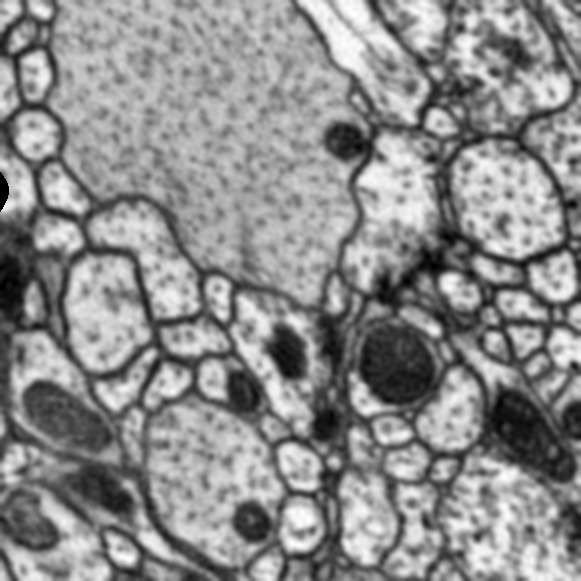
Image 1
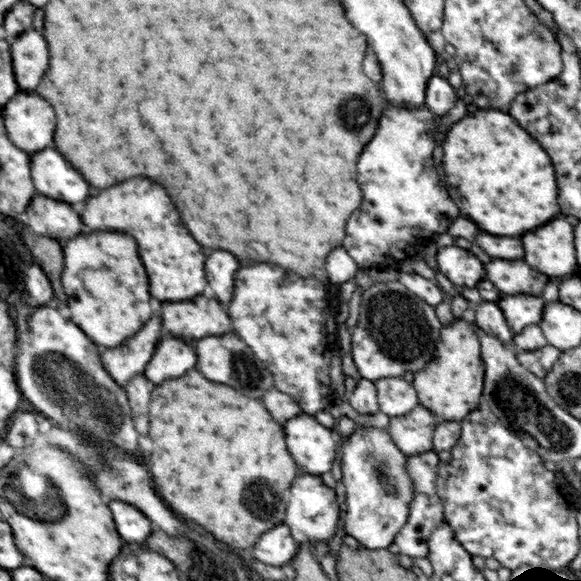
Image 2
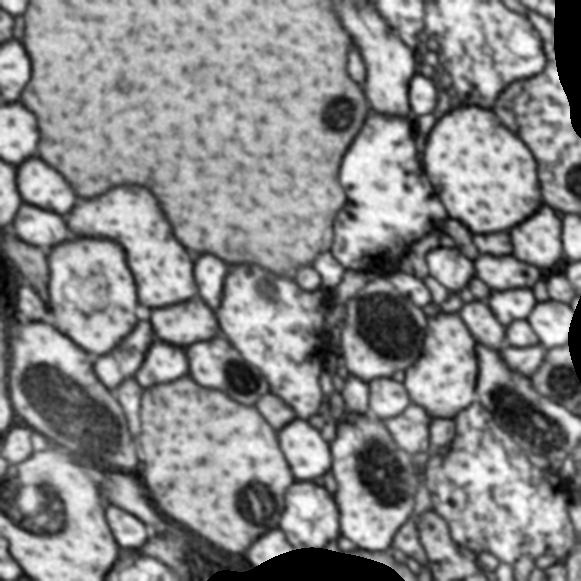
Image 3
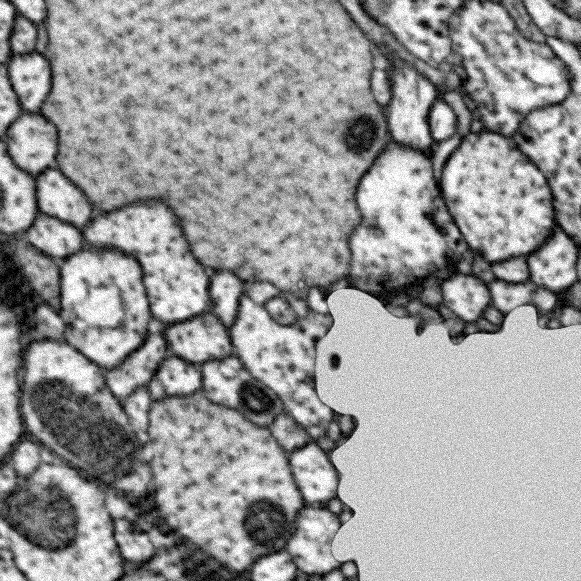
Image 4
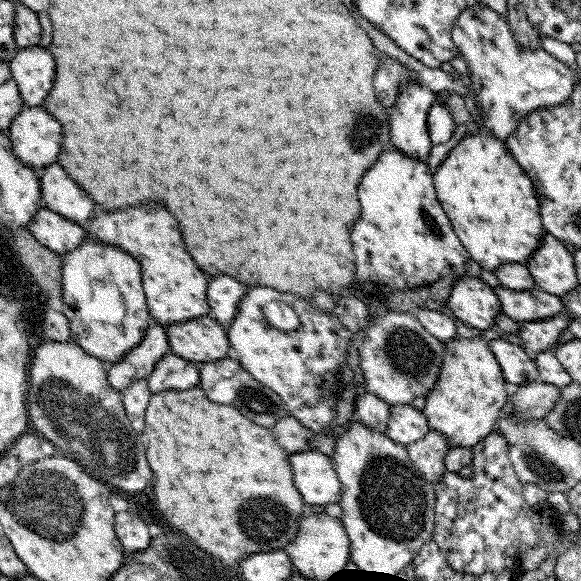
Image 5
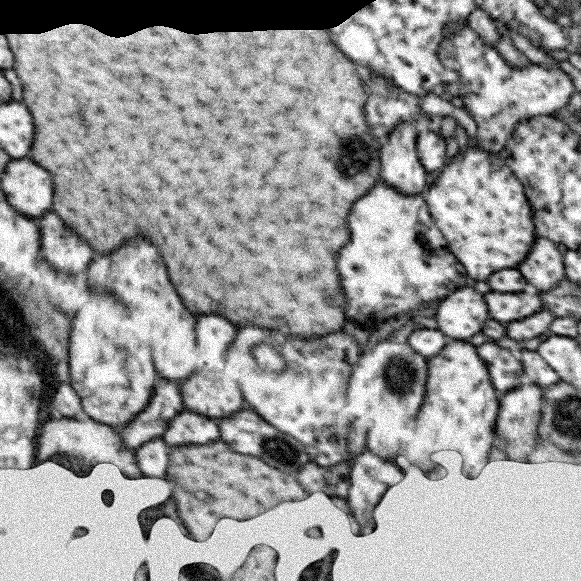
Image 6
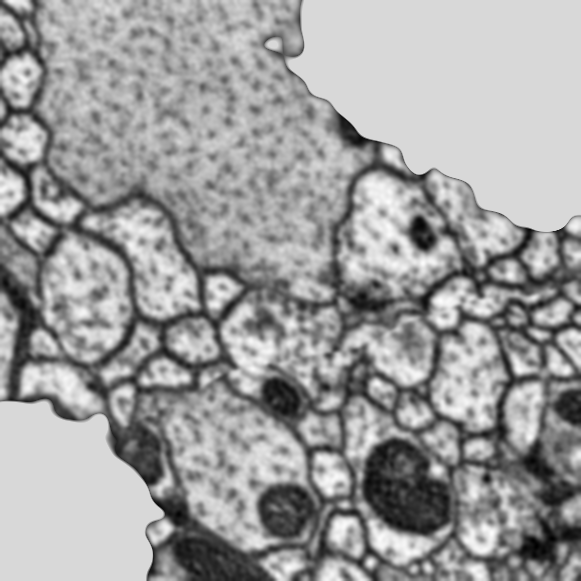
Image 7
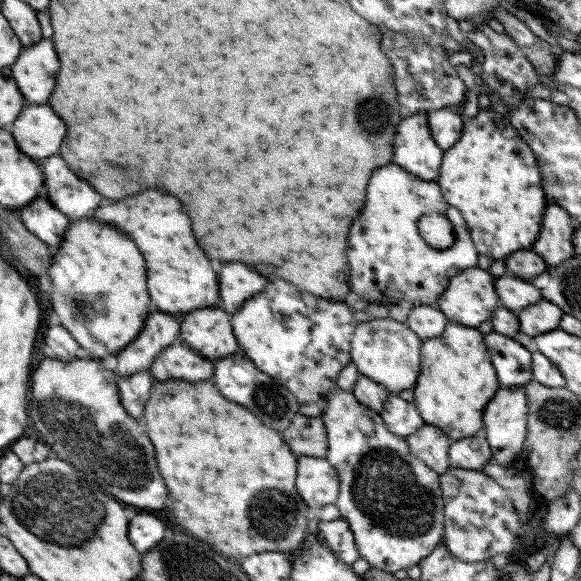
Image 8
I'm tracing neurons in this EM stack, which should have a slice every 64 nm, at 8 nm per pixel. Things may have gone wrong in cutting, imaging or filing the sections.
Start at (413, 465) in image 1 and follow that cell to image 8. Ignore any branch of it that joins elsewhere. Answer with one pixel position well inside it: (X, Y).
(430, 445)

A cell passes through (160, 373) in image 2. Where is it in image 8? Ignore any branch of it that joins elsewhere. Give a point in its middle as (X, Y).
(181, 364)

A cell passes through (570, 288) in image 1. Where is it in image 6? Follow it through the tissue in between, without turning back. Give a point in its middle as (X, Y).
(544, 271)

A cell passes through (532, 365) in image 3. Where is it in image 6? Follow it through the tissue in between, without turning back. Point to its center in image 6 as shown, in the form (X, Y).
(523, 409)

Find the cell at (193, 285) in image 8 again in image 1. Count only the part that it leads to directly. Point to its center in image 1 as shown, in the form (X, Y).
(173, 285)

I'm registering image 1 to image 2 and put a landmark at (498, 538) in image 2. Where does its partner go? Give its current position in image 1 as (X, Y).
(502, 573)

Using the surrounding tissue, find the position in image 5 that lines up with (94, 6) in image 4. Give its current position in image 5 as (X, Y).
(97, 5)

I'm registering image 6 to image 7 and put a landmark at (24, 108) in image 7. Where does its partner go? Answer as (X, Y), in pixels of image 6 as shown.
(24, 154)

